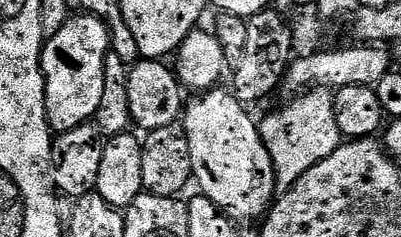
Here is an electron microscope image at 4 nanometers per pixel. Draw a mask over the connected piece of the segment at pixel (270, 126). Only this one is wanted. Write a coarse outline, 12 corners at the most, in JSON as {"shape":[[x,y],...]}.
{"shape":[[296,95],[259,133],[289,192],[339,149],[334,101]]}

